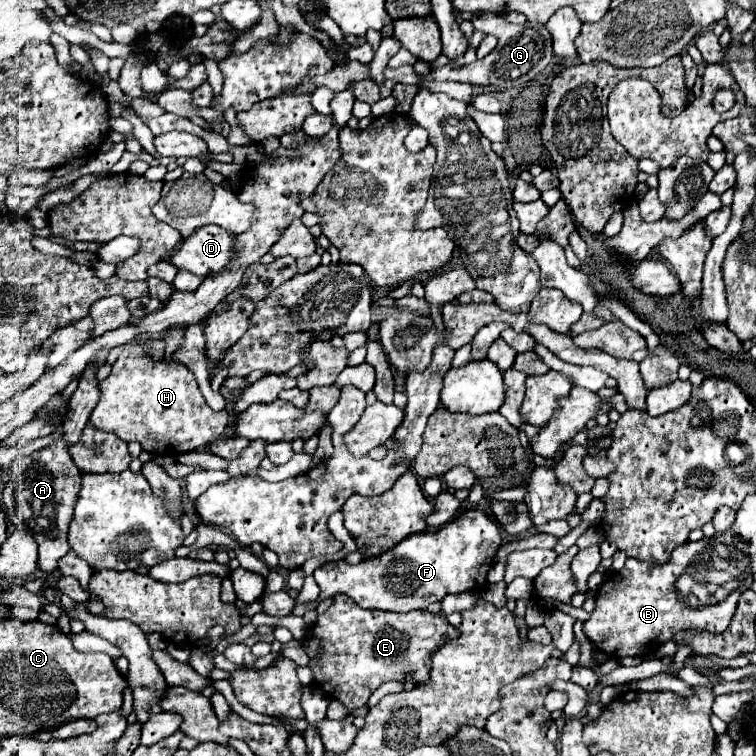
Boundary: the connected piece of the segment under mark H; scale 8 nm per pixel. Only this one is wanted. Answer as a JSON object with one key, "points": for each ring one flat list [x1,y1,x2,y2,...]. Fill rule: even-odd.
{"points":[[135,347,135,349,121,351,119,359,113,365,111,375,105,381,101,381,101,399,99,399,97,407,93,409,93,413,91,413,91,423,97,429,115,433,117,437,121,437,127,443,129,441,139,441,141,447,149,453,177,457,179,453,197,451,197,449,217,441,217,437,223,435,223,431,229,423,229,413,227,413,227,409,213,411,205,403,193,373,185,365,175,363,175,361,169,361,169,363,153,361,149,357,149,349]]}

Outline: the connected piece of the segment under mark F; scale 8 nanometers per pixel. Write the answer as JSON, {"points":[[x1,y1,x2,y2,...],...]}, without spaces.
{"points":[[467,511,437,531,425,531,401,541,393,551,379,557,349,565,343,559,325,563,315,569,315,581,321,589,319,601,349,595,363,609,383,609,407,613,425,609,433,601,441,601,449,593,481,589,487,583,487,571,495,563,501,533,495,521,483,511]]}

